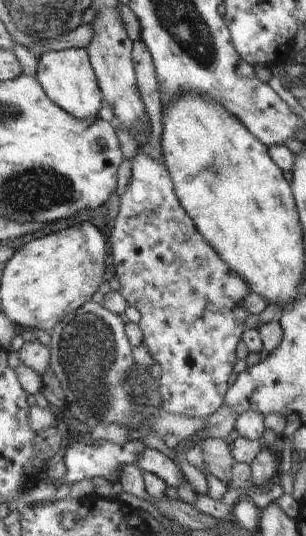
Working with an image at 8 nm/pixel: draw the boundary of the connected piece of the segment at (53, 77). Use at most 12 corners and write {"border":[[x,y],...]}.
{"border":[[84,48],[44,52],[36,81],[78,119],[104,106]]}

